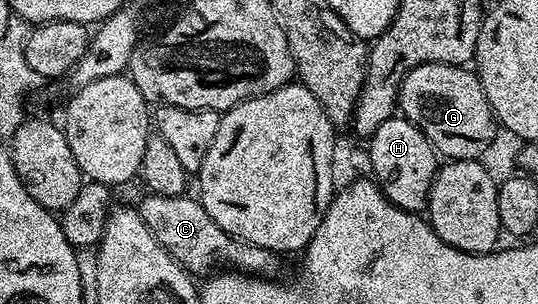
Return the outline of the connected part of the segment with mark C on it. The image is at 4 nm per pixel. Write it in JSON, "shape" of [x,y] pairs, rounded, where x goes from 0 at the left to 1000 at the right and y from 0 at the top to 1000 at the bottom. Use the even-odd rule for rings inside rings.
{"shape":[[[270,641],[270,658],[257,671],[257,694],[271,753],[294,789],[296,809],[309,826],[359,911],[379,914],[403,888],[437,888],[446,901],[467,901],[485,914],[507,905],[513,882],[515,832],[494,822],[487,809],[457,803],[441,789],[424,763],[416,763],[383,704],[370,655],[353,651],[355,641],[292,645]]]}

